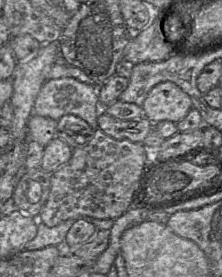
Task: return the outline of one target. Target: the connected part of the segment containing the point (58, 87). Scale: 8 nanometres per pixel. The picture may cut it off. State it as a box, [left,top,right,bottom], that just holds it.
[32,77,100,130]

